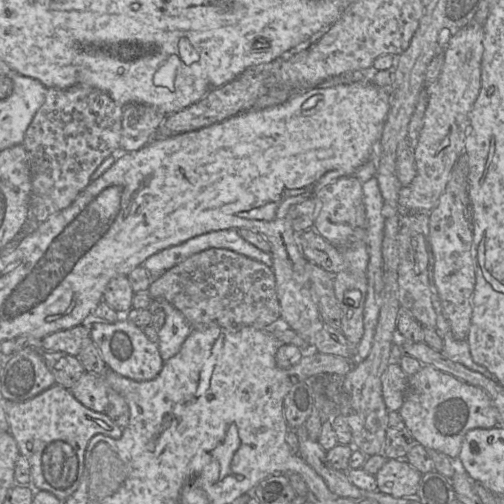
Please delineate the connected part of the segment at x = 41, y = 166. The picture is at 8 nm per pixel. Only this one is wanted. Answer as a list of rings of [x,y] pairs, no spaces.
[[[74,85],[67,89],[48,88],[45,101],[38,109],[26,130],[23,146],[27,153],[28,165],[31,173],[30,217],[38,223],[44,222],[49,216],[67,208],[78,194],[91,182],[92,173],[113,152],[119,152],[123,106],[118,105],[106,92],[86,85]]]

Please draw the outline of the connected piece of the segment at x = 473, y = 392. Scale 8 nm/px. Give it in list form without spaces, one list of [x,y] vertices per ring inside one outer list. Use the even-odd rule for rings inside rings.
[[[424,365],[409,377],[404,402],[398,411],[411,435],[426,449],[433,449],[454,459],[459,457],[466,433],[472,429],[491,429],[498,425],[497,412],[489,395],[480,387],[468,384],[451,374]]]

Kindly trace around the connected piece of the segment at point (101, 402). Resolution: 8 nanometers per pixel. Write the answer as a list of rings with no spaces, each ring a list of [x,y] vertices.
[[[85,371],[69,390],[85,407],[99,413],[106,412],[108,386],[103,375],[95,375]]]

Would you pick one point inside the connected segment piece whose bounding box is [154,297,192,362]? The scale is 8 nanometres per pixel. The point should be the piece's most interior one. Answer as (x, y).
(176, 329)

